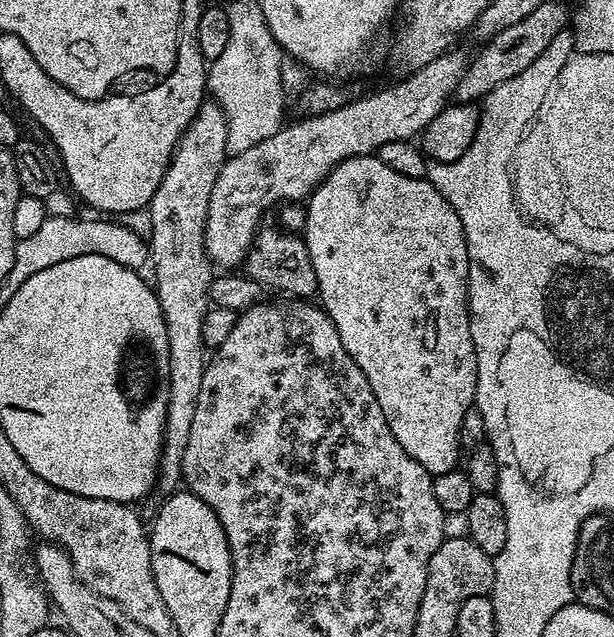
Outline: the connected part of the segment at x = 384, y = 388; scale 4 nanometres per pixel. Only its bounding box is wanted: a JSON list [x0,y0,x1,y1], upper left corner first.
[305,155,477,477]

